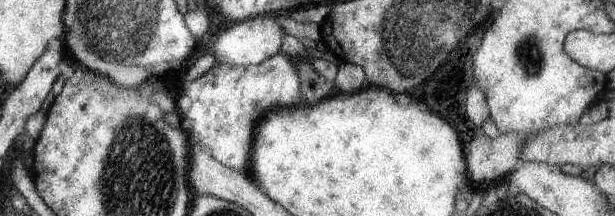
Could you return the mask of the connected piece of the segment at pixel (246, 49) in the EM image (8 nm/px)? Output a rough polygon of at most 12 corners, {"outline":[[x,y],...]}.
{"outline":[[256,16],[216,32],[214,64],[258,66],[280,54],[282,26]]}

